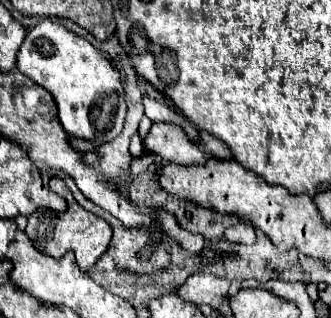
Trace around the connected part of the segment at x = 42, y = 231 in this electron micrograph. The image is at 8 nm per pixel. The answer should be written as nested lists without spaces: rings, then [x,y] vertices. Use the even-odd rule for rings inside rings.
[[[53,177],[49,181],[49,187],[59,193],[61,197],[67,199],[67,211],[63,213],[57,213],[57,211],[51,211],[51,209],[45,209],[45,211],[35,211],[29,215],[29,225],[25,229],[27,237],[41,249],[45,251],[47,255],[53,255],[53,257],[61,257],[65,255],[65,251],[75,251],[75,257],[77,257],[77,265],[81,267],[81,271],[89,271],[95,261],[107,251],[109,243],[111,243],[111,225],[107,221],[103,221],[101,217],[93,215],[91,211],[83,209],[75,199],[73,199],[73,193],[67,189],[65,181],[61,177]]]

